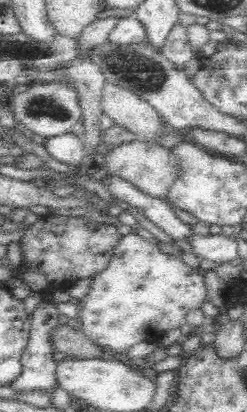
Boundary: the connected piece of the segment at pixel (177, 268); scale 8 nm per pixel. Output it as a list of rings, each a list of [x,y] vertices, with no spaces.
[[[137,233],[123,235],[116,244],[112,262],[100,275],[92,279],[88,294],[82,298],[77,306],[82,326],[80,330],[92,342],[102,347],[109,347],[116,354],[123,355],[128,348],[137,342],[145,340],[154,332],[165,332],[178,328],[185,323],[185,316],[189,310],[202,306],[207,297],[204,278],[179,258],[164,253],[146,238]]]

